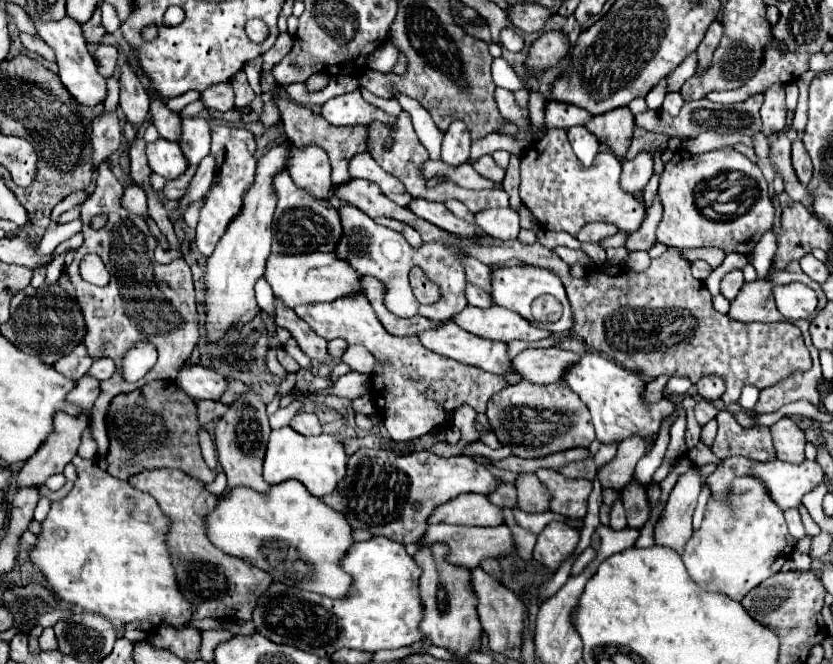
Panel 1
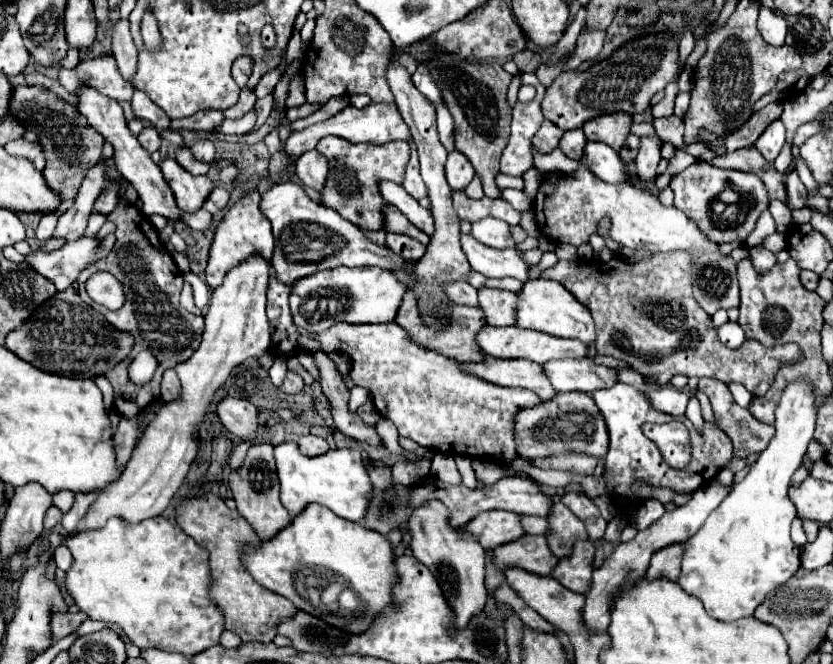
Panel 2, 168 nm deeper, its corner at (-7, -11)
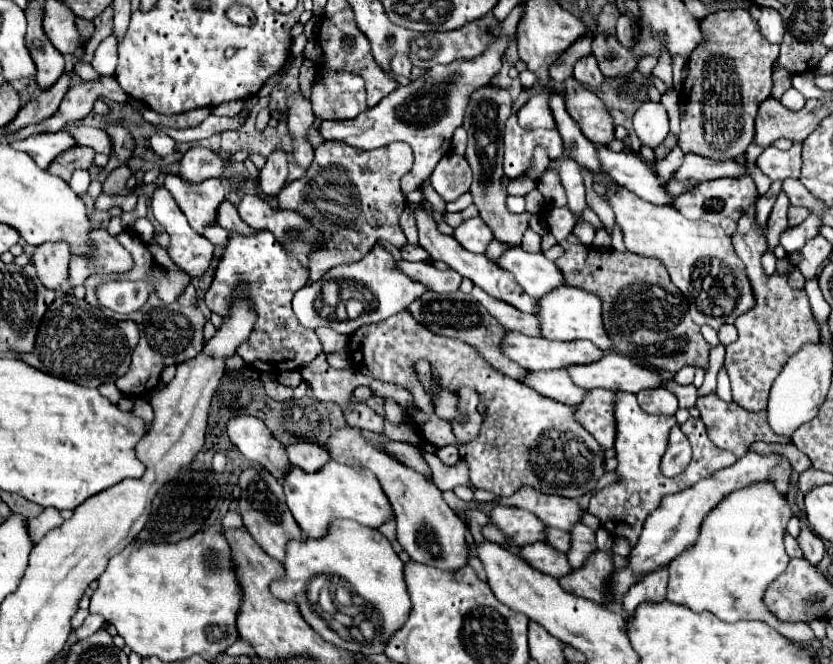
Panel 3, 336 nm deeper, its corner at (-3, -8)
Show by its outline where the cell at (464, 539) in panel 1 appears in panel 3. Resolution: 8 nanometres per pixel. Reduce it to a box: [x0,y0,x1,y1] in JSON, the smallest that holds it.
[519,541,571,579]

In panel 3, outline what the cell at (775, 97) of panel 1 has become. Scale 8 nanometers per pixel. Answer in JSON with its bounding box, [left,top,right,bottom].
[757,142,802,179]

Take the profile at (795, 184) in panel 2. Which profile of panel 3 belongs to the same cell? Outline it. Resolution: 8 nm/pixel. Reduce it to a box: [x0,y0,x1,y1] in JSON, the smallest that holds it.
[767,191,789,249]

